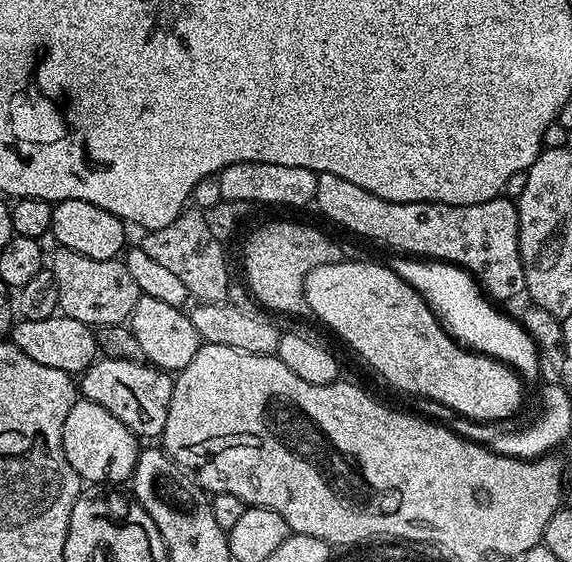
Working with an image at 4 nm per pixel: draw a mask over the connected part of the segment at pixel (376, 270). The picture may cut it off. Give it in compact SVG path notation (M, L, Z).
M343 259L336 263L328 263L327 265L316 267L306 276L306 301L310 304L310 313L313 316L318 316L332 332L339 333L392 388L399 389L402 393L415 393L418 397L427 397L428 400L435 401L438 405L447 405L452 411L451 414L479 422L502 423L505 417L512 416L522 405L524 382L518 373L500 361L483 356L481 353L473 352L458 344L453 337L450 337L446 333L444 327L438 322L436 315L429 309L425 299L413 287L406 283L400 275L394 273L389 264L377 265L374 261L349 261L349 259Z

